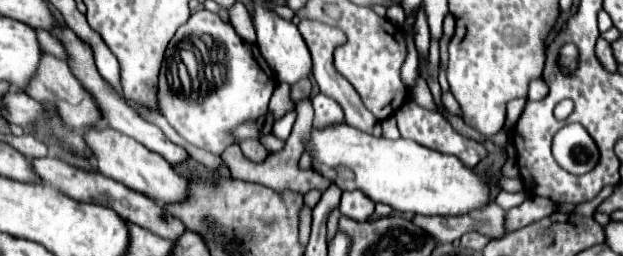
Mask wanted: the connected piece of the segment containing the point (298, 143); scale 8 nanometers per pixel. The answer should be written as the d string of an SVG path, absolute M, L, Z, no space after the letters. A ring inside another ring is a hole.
M302 98L302 102L296 102L296 112L298 112L298 118L294 122L294 128L292 128L292 134L290 138L286 140L286 146L284 150L276 152L276 154L268 154L266 160L262 162L252 162L248 158L244 158L244 154L240 152L240 146L230 146L226 152L222 152L222 160L226 162L230 174L234 178L240 178L240 180L248 180L248 182L258 182L258 184L264 184L276 192L284 192L284 190L292 190L292 192L300 192L300 194L306 194L308 190L312 188L318 188L318 190L326 190L328 188L328 178L316 174L314 170L302 170L298 160L306 148L306 138L310 136L310 130L312 130L312 118L314 118L314 110L312 110L312 102L310 98Z

